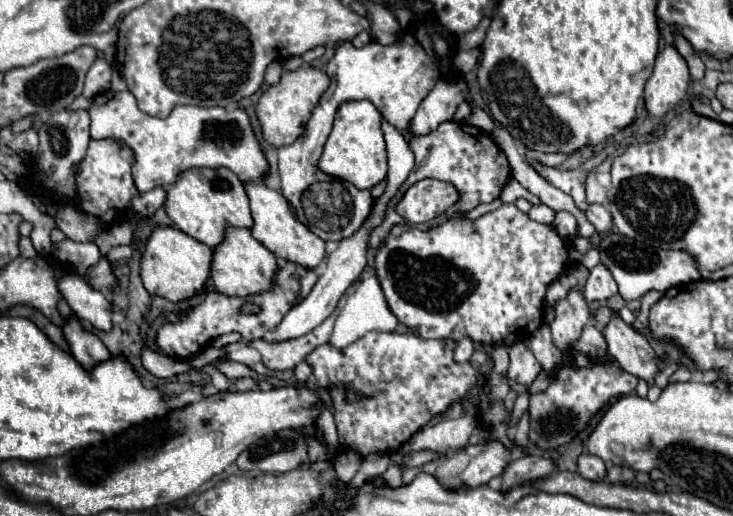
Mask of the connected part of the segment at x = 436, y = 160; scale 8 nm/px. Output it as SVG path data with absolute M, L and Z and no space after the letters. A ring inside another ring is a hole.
M454 120L444 122L434 132L430 132L426 136L412 138L410 140L410 150L416 156L414 172L410 172L410 176L406 178L406 184L402 184L402 188L398 190L398 196L394 196L394 200L390 200L382 224L378 228L374 228L374 232L368 240L370 246L380 246L382 240L386 238L386 234L390 232L390 228L396 224L396 220L402 220L402 216L398 216L394 206L402 198L402 194L422 178L444 180L444 182L452 184L454 188L458 188L460 200L458 200L458 204L454 204L450 208L450 216L458 210L468 212L468 210L476 208L478 204L492 202L494 198L500 196L504 184L510 180L510 164L508 164L504 152L500 152L496 142L484 130L480 130L476 126L470 126L466 122L454 122ZM464 148L466 148L466 152L464 152ZM444 168L456 168L456 170L444 170ZM458 168L462 168L462 170L458 170Z

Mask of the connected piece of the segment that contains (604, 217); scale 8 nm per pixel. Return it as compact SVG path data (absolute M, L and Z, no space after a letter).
M590 204L586 210L584 210L588 222L592 222L596 226L598 232L608 232L610 230L610 224L612 224L612 216L610 212L602 206L602 204Z

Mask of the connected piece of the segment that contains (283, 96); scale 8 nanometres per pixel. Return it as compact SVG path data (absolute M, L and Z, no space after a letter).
M300 66L296 70L284 70L278 84L270 86L256 104L256 116L262 128L262 136L272 146L292 144L302 132L312 114L312 108L318 104L322 92L328 88L328 76L312 66Z

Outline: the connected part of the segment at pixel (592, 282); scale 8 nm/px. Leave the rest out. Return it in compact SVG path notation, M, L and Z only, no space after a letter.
M598 264L590 270L590 276L586 280L584 286L584 296L586 302L594 302L594 300L606 300L610 296L614 296L618 292L618 286L612 278L612 274L608 272L608 268L604 264Z

